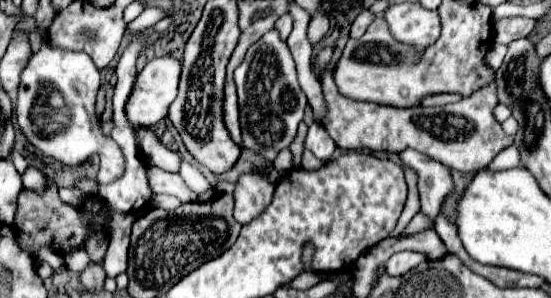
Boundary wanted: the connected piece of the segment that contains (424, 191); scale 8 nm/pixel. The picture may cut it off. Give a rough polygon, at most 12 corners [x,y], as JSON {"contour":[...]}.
{"contour":[[413,149],[399,161],[417,173],[421,213],[433,229],[451,173]]}

